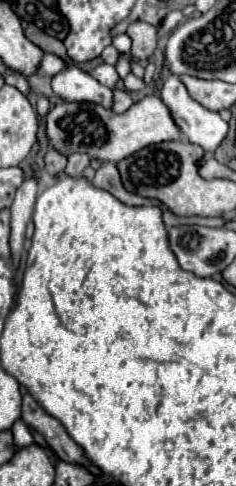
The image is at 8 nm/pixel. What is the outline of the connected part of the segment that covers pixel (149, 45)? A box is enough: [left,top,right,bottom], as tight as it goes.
[126,21,158,61]

